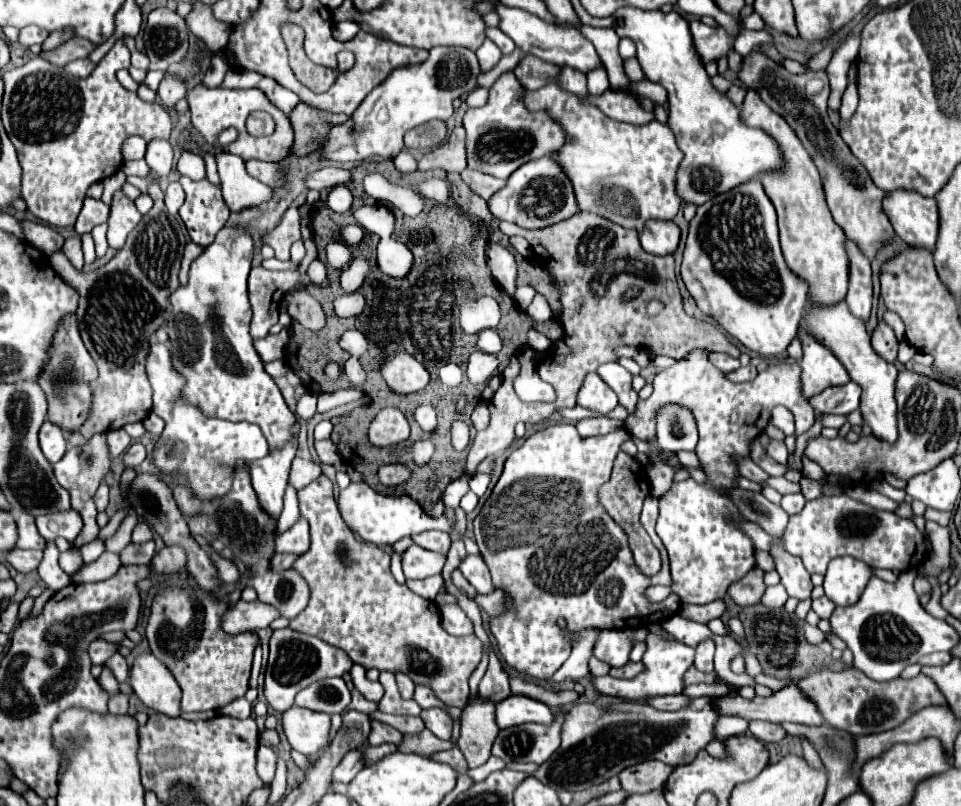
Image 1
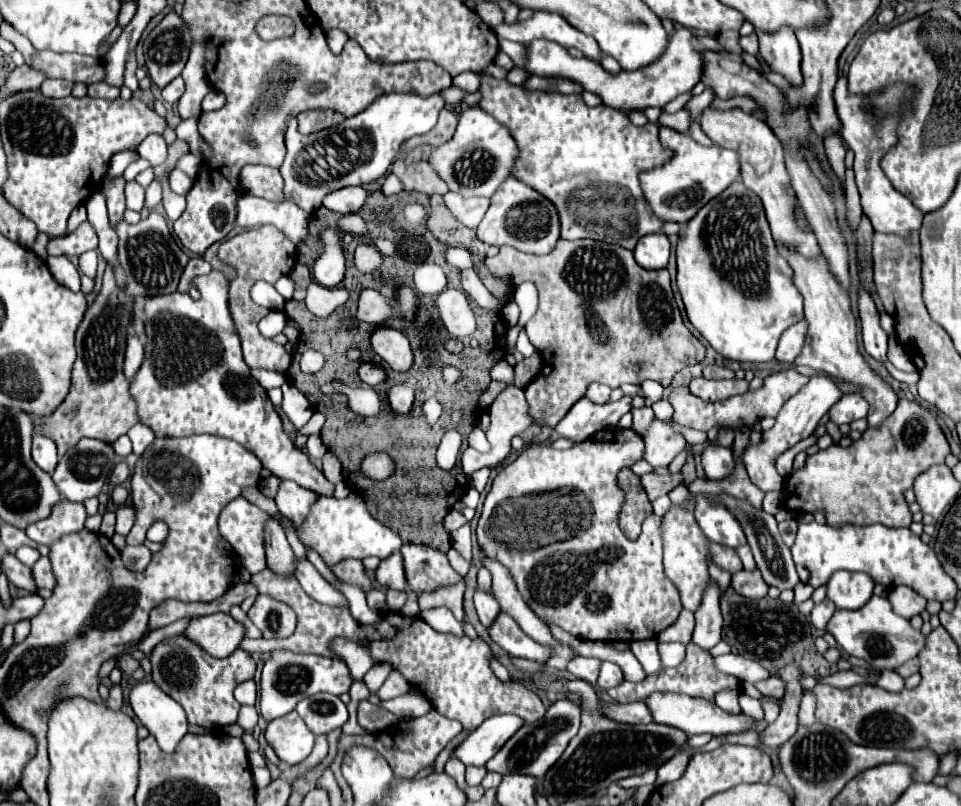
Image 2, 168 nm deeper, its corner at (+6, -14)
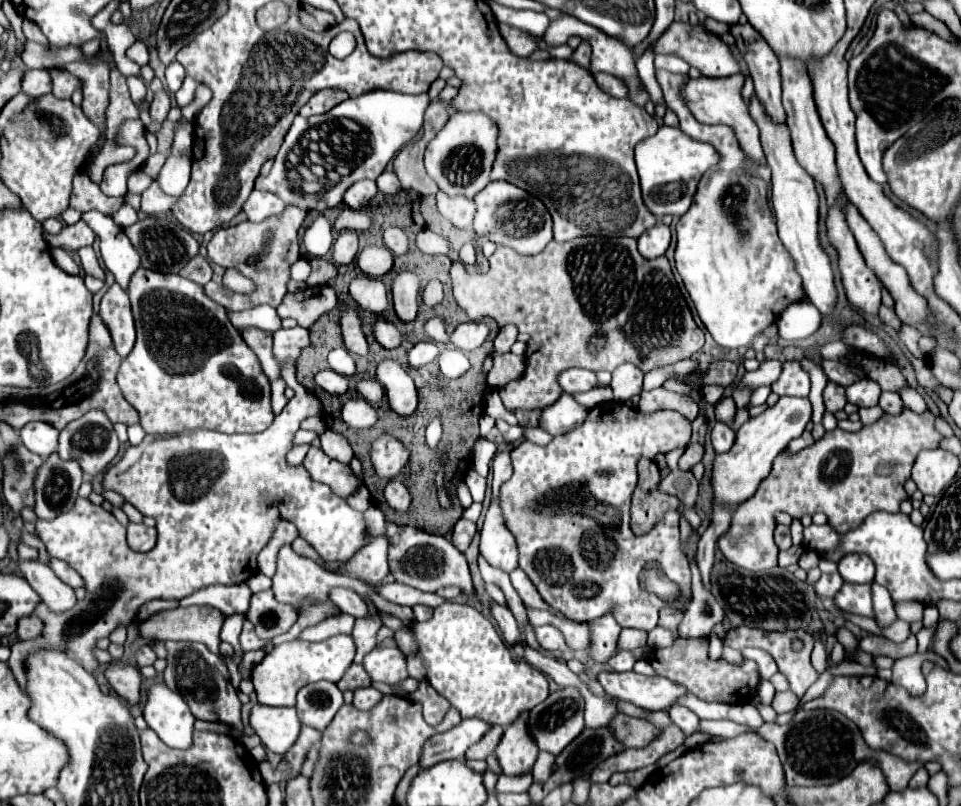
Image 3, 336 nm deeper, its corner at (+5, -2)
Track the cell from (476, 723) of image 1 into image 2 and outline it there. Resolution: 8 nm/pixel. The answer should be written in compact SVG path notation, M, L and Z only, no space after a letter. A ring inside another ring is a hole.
M468 765L466 767L466 783L470 787L480 785L480 781L482 781L484 775L486 775L486 767L474 767L474 765Z

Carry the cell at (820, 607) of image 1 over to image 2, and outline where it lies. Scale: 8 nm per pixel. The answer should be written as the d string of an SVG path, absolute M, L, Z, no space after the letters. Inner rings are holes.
M824 599L824 601L818 603L818 605L814 605L814 609L812 609L812 613L810 613L812 625L814 625L818 631L824 631L824 629L826 629L826 623L828 623L830 617L834 615L834 611L836 611L836 607L834 607L828 599Z

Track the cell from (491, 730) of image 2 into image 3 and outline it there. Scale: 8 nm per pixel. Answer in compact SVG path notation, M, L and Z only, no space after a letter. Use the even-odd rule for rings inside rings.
M465 719L457 727L433 735L421 749L419 769L423 771L447 759L465 759L467 747L477 743L489 727L489 723L483 723L479 719Z

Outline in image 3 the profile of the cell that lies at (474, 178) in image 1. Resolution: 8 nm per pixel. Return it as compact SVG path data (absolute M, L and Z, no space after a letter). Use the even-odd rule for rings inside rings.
M441 191L437 193L437 209L439 209L439 213L445 219L449 219L459 229L471 227L473 217L475 217L473 199L467 199L467 197L447 197Z

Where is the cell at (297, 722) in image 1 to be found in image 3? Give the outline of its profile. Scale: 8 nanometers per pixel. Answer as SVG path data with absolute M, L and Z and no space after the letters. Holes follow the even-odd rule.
M255 703L251 707L249 725L259 735L261 743L273 753L287 753L287 749L295 743L301 731L301 723L295 715L295 709L281 709L281 707L267 707Z

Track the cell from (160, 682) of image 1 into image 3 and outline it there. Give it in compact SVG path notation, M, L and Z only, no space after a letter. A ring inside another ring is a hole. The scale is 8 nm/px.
M153 683L147 693L143 717L163 743L173 749L189 749L193 745L193 723L187 703L175 695L165 683Z

